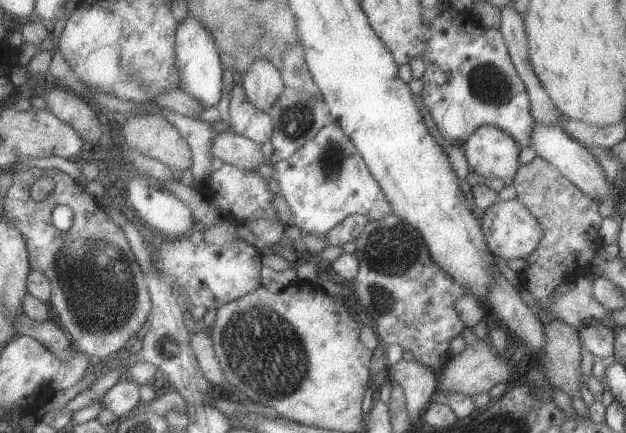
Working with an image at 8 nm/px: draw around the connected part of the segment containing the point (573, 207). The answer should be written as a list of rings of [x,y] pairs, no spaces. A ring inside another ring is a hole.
[[[535,156],[532,161],[518,166],[512,184],[515,197],[538,220],[542,237],[536,249],[525,261],[524,283],[527,291],[536,299],[548,298],[557,285],[574,279],[574,275],[586,273],[587,263],[603,250],[598,234],[600,221],[598,204],[568,181],[554,166]]]

